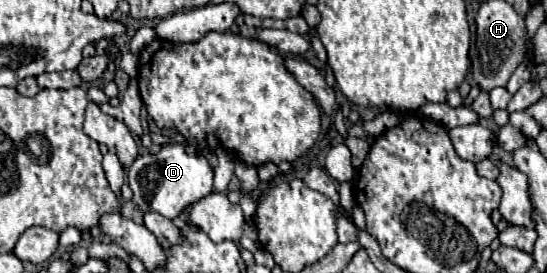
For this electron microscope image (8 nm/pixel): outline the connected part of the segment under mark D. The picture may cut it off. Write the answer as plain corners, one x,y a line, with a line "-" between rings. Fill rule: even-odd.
165,145
155,155
139,155
127,173
133,191
133,203
143,211
155,211
167,219
175,219
191,203
203,199
213,189
213,169
205,157
191,157
183,145

